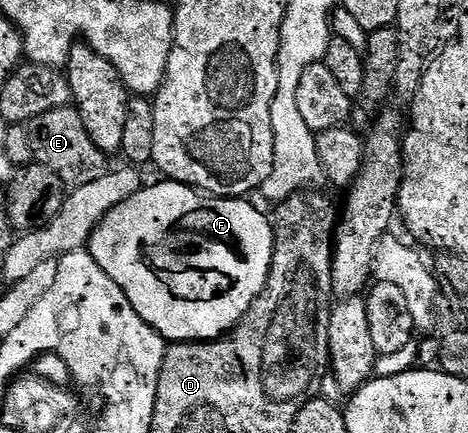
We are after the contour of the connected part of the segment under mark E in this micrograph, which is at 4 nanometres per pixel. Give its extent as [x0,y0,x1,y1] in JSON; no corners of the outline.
[26,105,109,188]

